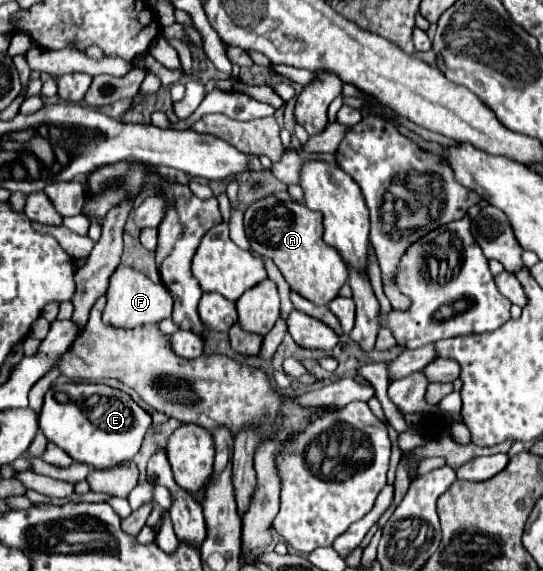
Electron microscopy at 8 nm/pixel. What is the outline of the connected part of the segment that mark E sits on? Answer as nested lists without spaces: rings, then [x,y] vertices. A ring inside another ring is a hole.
[[[56,383],[44,397],[38,425],[46,439],[64,449],[72,459],[94,469],[110,469],[138,453],[152,419],[124,391],[92,383]],[[58,393],[68,397],[66,403],[56,399]]]

